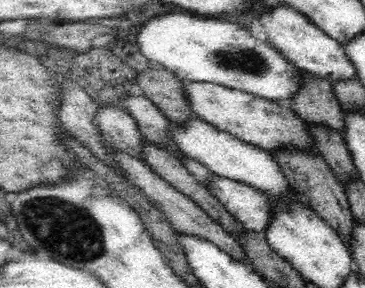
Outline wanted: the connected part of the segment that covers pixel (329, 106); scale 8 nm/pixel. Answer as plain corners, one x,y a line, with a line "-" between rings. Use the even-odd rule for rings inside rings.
306,71
301,74
303,83
299,93
287,105
306,123
322,125
345,134
346,111
336,98
331,81
316,79

